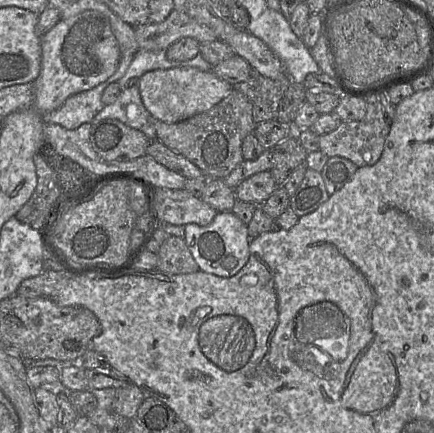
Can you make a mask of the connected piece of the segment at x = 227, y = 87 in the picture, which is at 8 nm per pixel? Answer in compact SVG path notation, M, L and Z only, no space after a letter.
M176 67L148 71L138 79L138 87L143 105L150 115L168 124L178 123L208 111L224 99L233 88L228 82L219 79L211 70L201 71L194 67Z

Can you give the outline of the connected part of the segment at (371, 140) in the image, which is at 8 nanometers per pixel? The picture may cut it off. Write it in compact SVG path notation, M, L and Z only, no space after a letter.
M373 95L365 100L366 115L362 120L342 121L335 130L320 136L320 151L327 157L343 157L353 162L357 167L373 165L380 159L391 122L385 116L380 95Z

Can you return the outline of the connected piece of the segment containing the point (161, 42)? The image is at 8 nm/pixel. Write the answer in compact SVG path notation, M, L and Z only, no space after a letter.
M173 10L162 22L135 28L139 50L161 51L181 38L193 38L199 43L217 40L214 32L187 14Z

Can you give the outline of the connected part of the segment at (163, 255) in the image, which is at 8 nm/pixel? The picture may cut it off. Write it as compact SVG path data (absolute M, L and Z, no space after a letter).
M168 236L157 252L157 270L169 274L190 274L199 271L199 266L190 253L185 240Z

